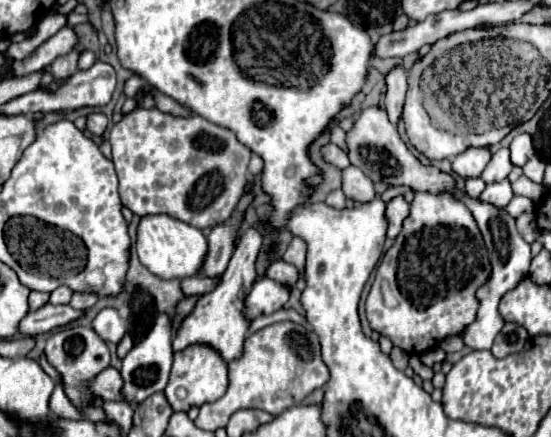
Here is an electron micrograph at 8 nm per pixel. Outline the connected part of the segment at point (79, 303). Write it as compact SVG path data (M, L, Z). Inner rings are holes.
M76 292L76 294L72 296L70 304L72 304L72 308L88 310L88 308L92 308L98 300L100 300L100 296L98 296L98 294L94 294L94 292Z

